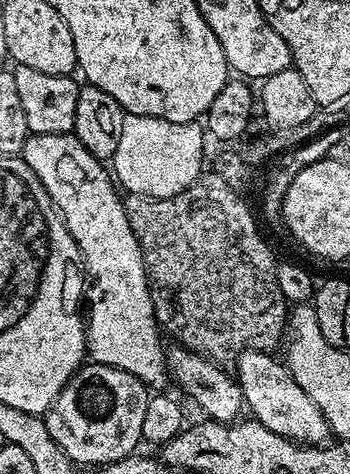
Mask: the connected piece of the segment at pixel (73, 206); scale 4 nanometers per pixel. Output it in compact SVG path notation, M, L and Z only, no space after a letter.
M75 133L31 135L21 157L51 194L86 264L88 261L91 265L95 283L111 310L95 311L91 320L86 320L90 358L125 373L133 373L133 377L142 383L154 385L161 382L163 374L166 376L169 371L169 355L165 347L163 351L164 332L157 318L157 299L149 278L145 248L132 227L124 200L113 182L112 172L103 168L106 167L104 160L95 156Z

